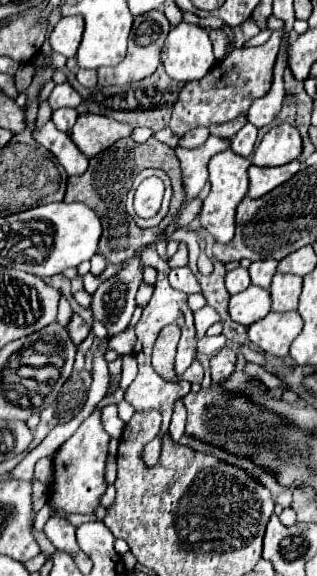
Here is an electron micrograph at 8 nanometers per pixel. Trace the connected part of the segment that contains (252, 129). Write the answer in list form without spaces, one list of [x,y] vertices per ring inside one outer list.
[[[247,123],[243,129],[239,129],[233,139],[231,139],[231,149],[241,155],[241,157],[249,157],[253,153],[253,147],[255,147],[255,141],[257,141],[257,127]]]

